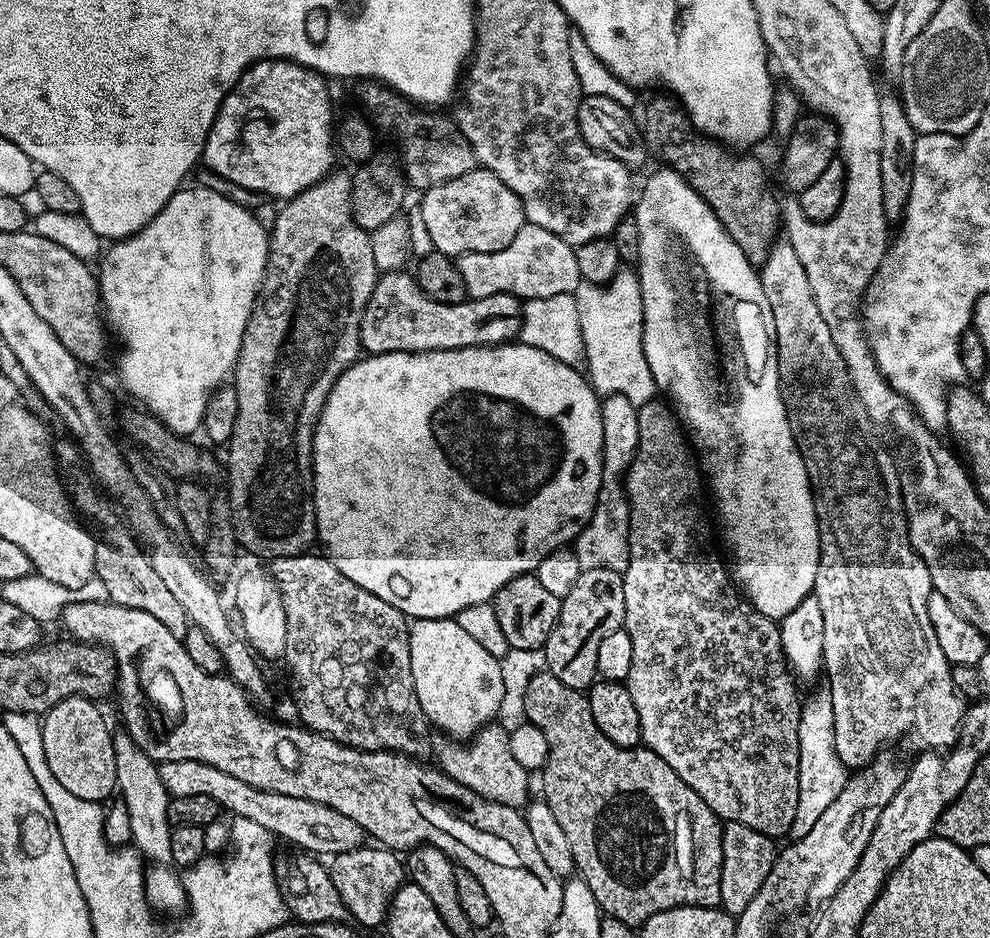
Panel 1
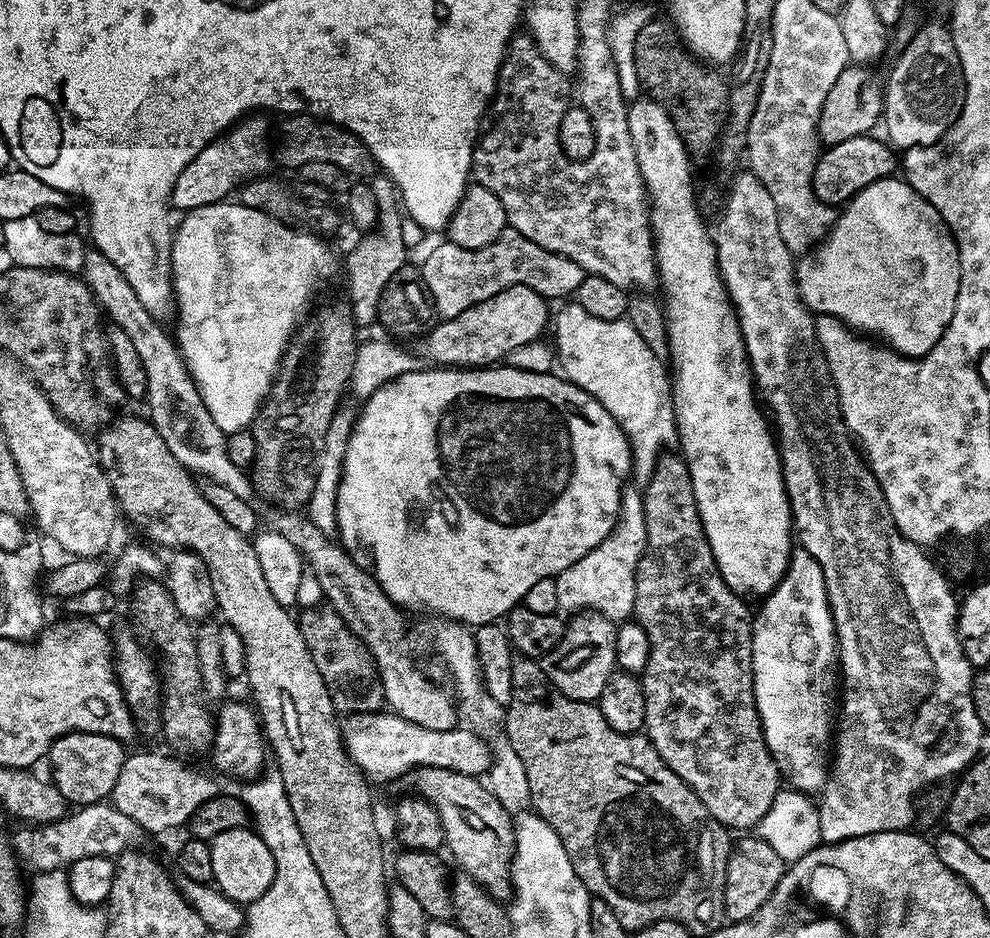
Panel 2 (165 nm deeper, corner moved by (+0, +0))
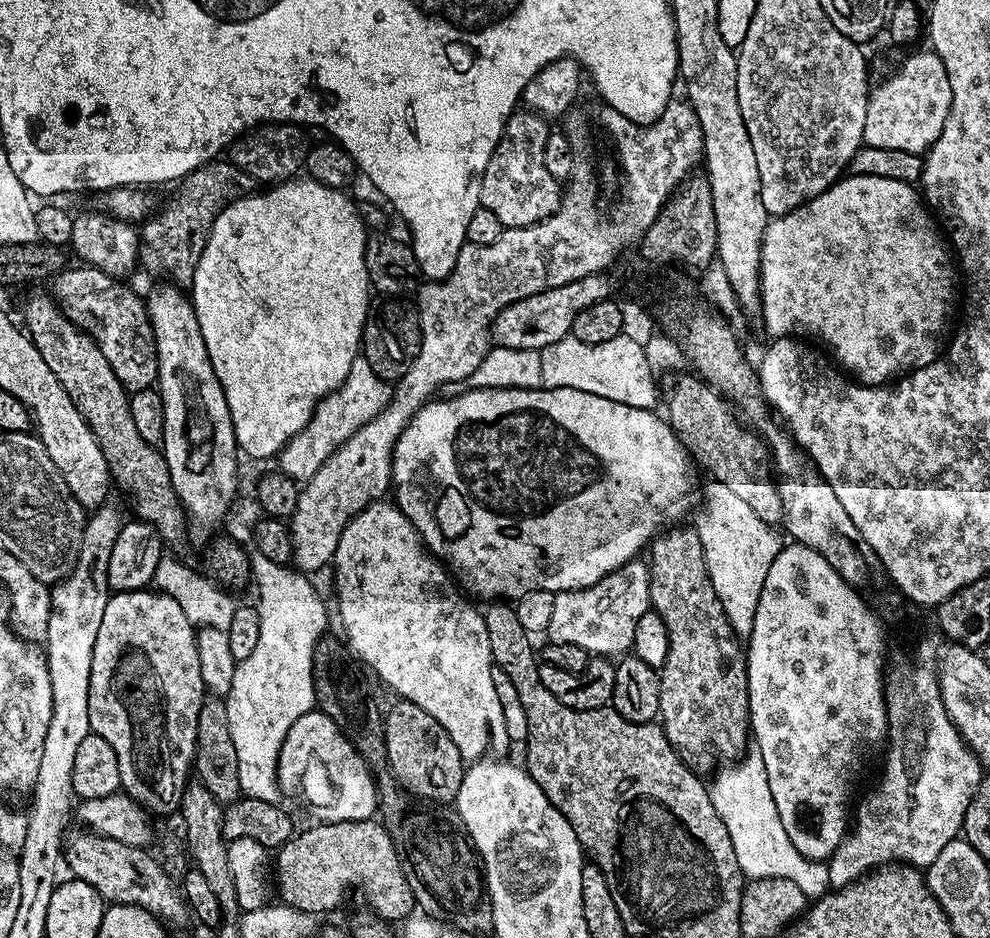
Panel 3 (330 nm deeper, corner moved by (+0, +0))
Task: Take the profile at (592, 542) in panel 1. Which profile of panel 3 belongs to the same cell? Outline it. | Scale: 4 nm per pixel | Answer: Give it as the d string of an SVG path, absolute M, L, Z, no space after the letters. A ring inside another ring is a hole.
M637 558L623 564L594 586L556 593L546 636L553 644L582 646L582 650L596 658L616 658L631 649L638 620L648 611L650 574L647 563Z

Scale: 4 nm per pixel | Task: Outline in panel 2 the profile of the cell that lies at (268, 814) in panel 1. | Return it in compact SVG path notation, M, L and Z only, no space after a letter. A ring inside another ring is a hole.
M136 752L125 755L122 774L114 782L110 803L126 814L141 830L164 832L167 828L183 829L188 819L210 798L218 794L216 784L204 772L183 764L175 755L159 756L156 752Z

